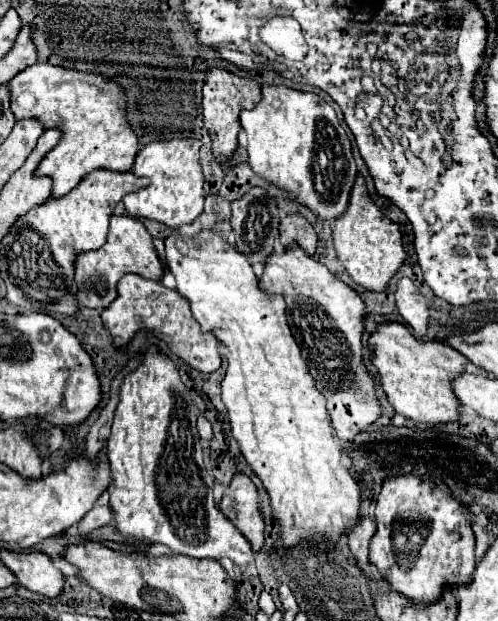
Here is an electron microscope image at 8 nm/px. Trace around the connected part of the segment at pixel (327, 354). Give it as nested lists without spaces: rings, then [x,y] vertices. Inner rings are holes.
[[[300,247],[282,255],[270,255],[264,265],[260,289],[268,295],[282,295],[292,335],[314,377],[318,391],[328,401],[328,415],[340,441],[348,443],[356,433],[372,425],[382,407],[376,397],[374,377],[362,363],[362,335],[366,305],[360,295],[336,279],[320,261],[308,257]],[[348,437],[348,439],[346,439]]]

